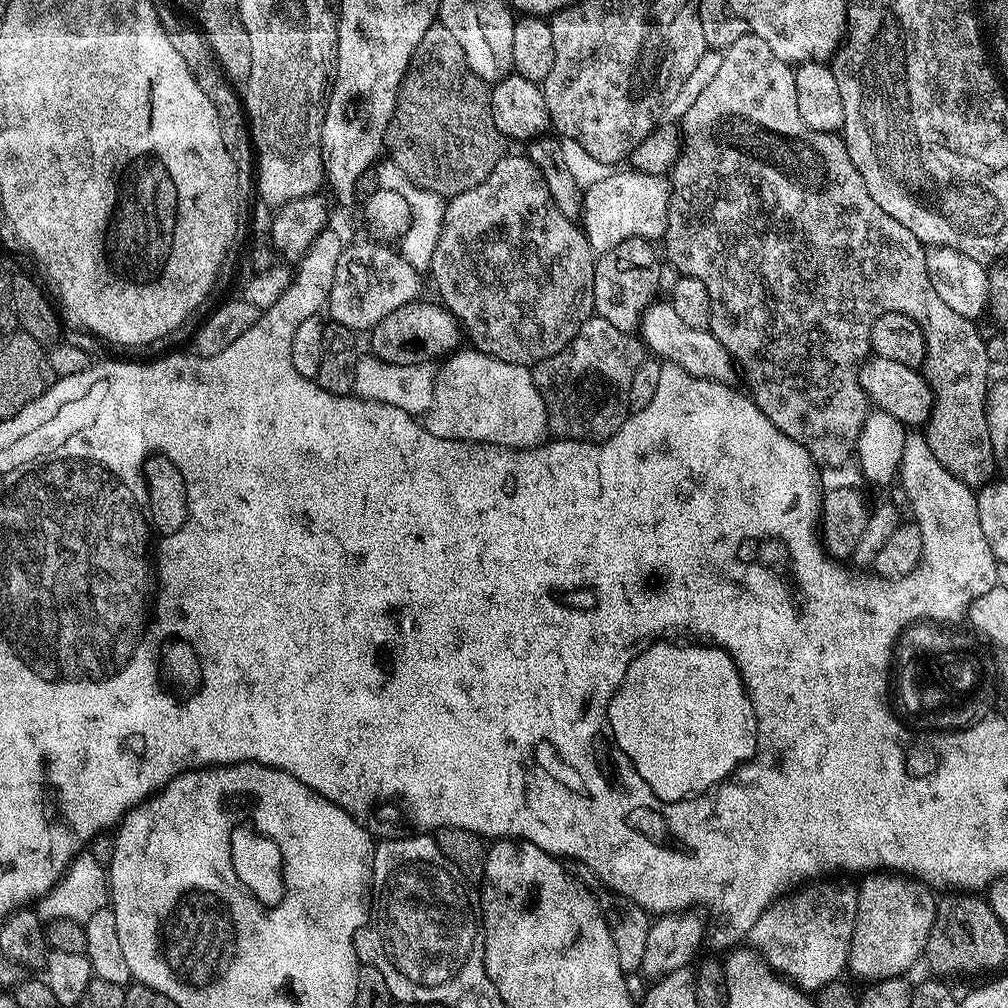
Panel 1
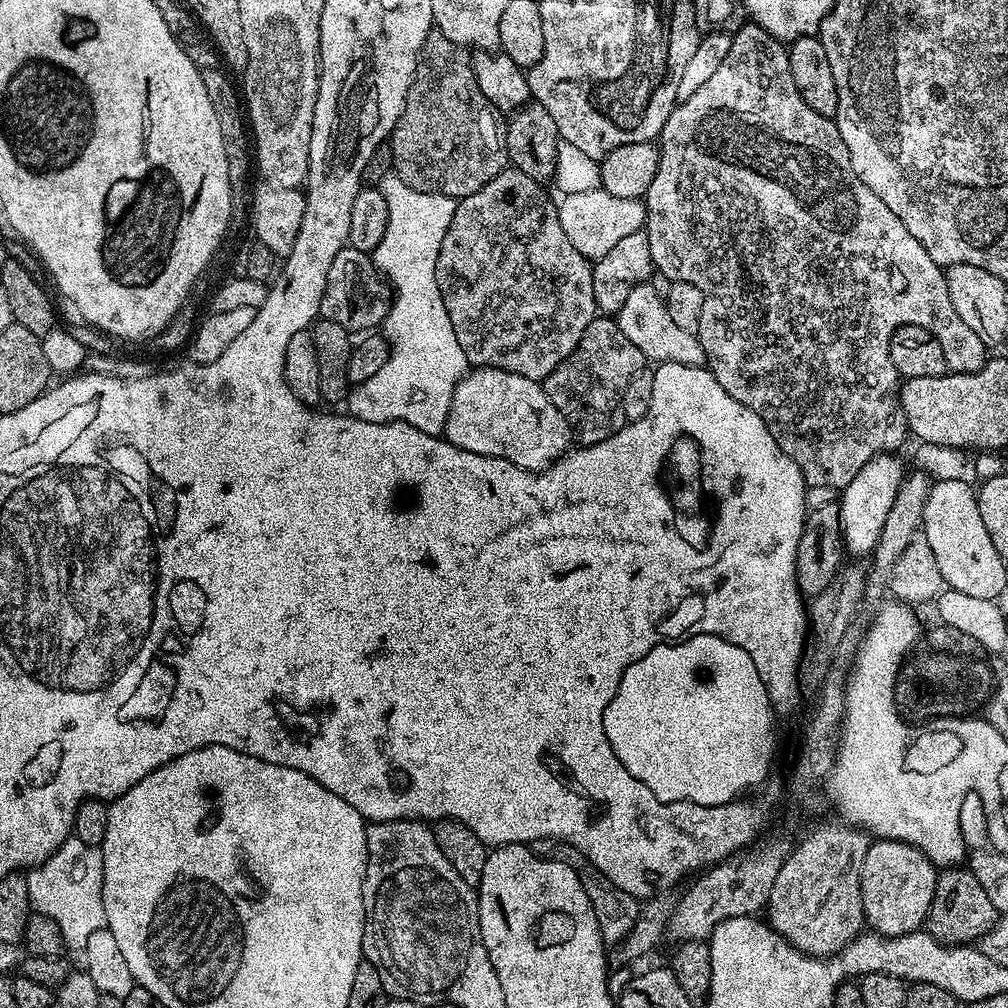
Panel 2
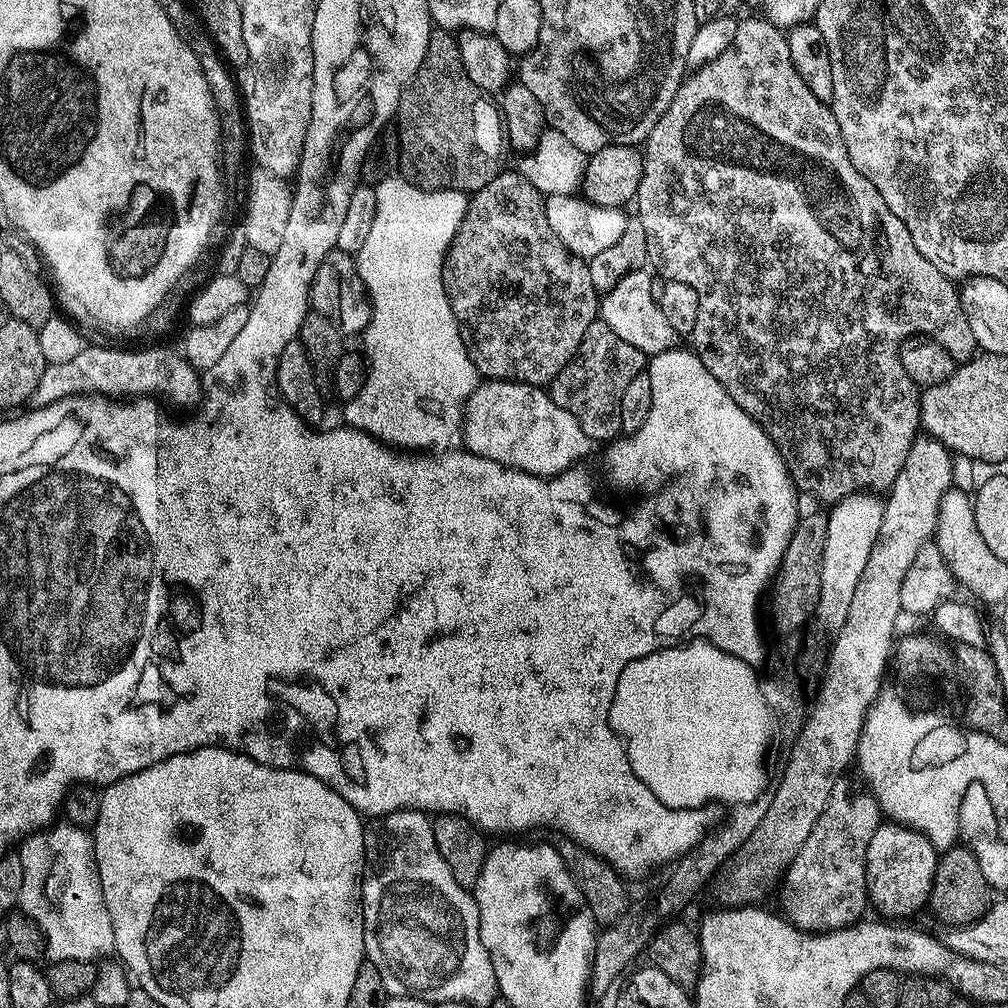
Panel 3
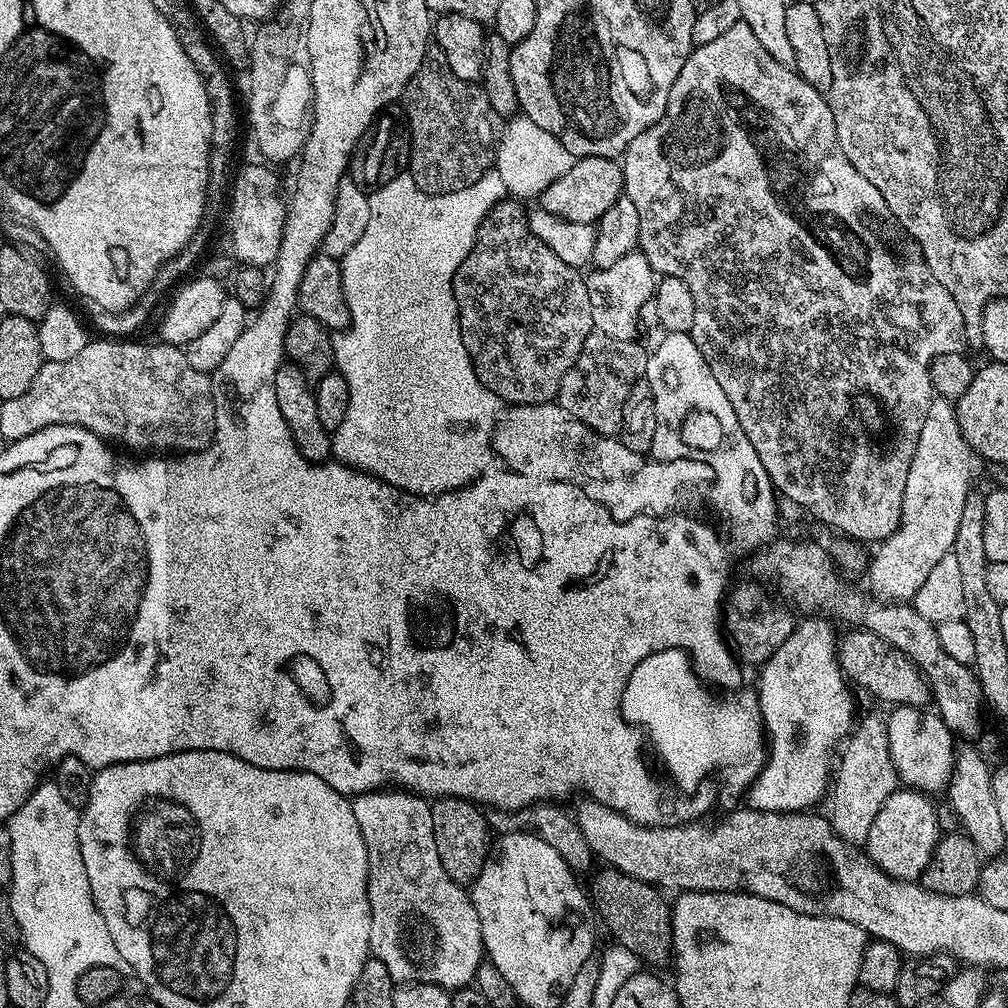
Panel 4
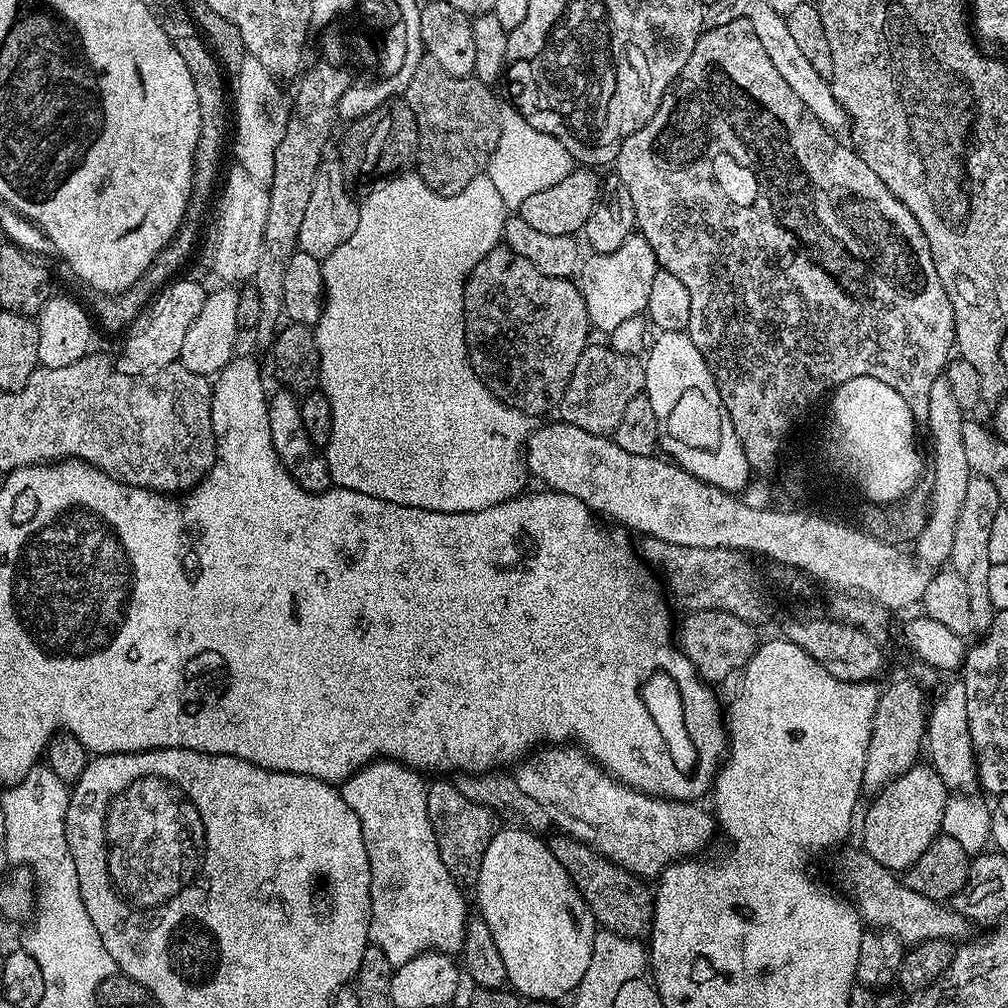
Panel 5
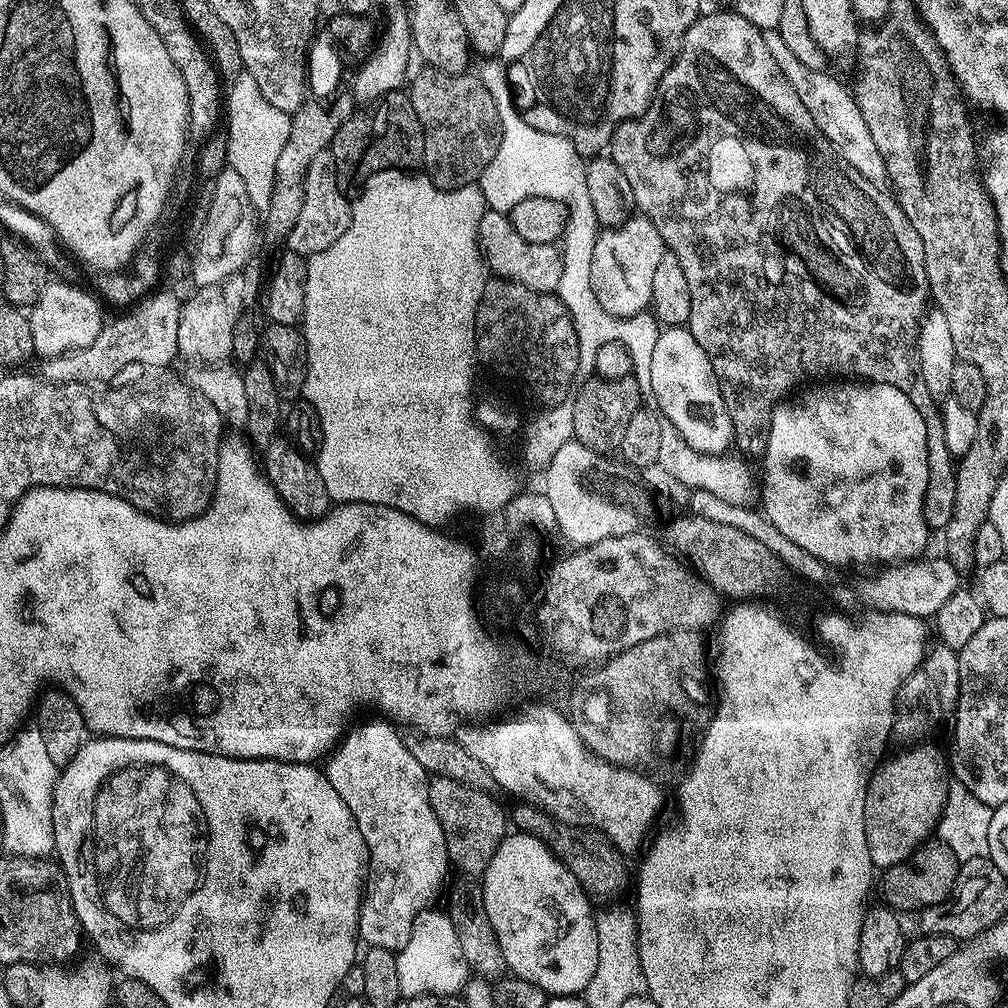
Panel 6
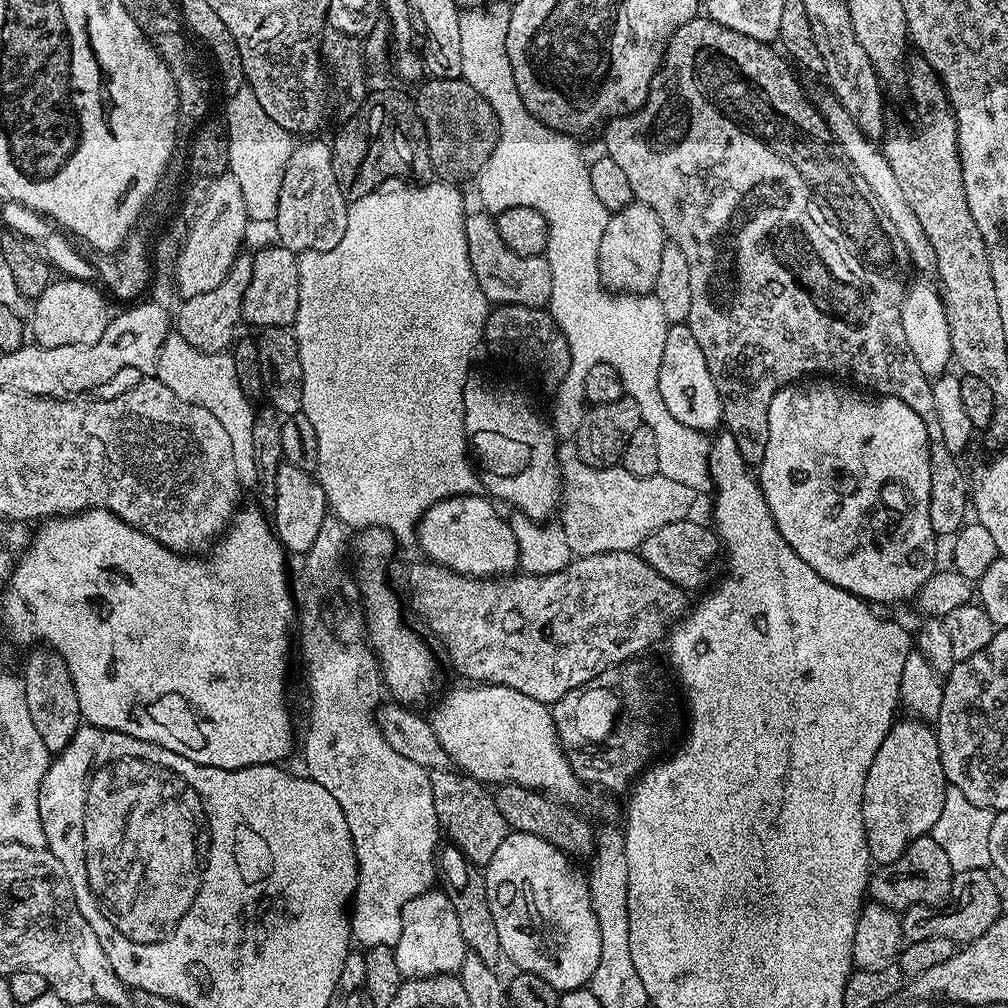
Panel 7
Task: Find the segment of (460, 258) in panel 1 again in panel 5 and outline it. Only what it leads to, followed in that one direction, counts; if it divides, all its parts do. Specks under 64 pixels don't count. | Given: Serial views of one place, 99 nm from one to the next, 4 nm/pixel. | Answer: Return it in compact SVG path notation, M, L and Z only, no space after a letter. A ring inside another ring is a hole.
M507 246L492 248L490 254L474 266L464 283L464 337L472 369L503 404L533 418L559 409L570 374L574 374L578 358L582 358L590 343L588 332L588 311L579 283L563 276L542 274L534 262L522 258Z

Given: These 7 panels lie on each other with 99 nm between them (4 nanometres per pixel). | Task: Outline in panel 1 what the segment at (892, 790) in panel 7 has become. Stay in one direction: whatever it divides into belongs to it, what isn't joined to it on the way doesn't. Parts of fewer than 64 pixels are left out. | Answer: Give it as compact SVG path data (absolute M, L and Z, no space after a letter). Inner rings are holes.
M873 870L859 881L858 914L848 968L864 982L904 976L924 955L936 917L937 893L923 880L893 870Z

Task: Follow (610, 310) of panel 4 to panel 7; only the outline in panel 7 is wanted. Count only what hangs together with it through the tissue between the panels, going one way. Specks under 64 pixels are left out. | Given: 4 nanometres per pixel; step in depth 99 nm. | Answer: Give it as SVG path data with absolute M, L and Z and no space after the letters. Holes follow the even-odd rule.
M633 202L622 210L611 213L606 222L606 230L602 230L602 246L598 246L598 262L600 278L605 288L616 294L648 294L655 289L658 282L658 270L662 263L662 250L666 237L662 230L662 222L658 222L658 214L650 210L648 204Z

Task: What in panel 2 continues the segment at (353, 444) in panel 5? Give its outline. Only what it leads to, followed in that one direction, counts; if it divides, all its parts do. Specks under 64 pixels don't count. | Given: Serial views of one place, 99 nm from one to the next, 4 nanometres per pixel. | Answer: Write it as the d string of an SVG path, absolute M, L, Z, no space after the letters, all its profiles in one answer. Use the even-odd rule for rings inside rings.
M395 174L385 176L384 181L379 184L380 193L384 196L384 201L388 207L388 225L386 226L386 234L382 234L382 242L378 242L378 246L371 252L372 262L375 264L381 276L388 281L391 291L394 293L394 304L400 308L432 308L432 328L423 328L418 321L412 320L405 328L400 328L396 332L396 337L391 337L390 351L386 362L382 362L380 369L374 374L370 374L370 378L366 378L366 382L355 385L349 391L346 401L346 408L351 415L362 418L366 422L378 422L379 424L389 424L397 420L398 422L406 422L410 426L414 426L418 430L422 430L431 436L440 436L444 430L444 423L450 414L450 402L454 398L454 390L458 386L458 382L469 371L470 365L466 354L462 354L462 346L458 346L458 337L454 334L454 326L450 326L450 314L446 314L446 306L442 302L442 294L438 290L438 282L436 281L436 263L438 262L438 250L442 246L442 238L446 238L446 230L450 226L450 218L454 218L454 210L457 201L450 196L444 196L440 192L419 192L410 186L406 186L406 182L402 182L402 178Z

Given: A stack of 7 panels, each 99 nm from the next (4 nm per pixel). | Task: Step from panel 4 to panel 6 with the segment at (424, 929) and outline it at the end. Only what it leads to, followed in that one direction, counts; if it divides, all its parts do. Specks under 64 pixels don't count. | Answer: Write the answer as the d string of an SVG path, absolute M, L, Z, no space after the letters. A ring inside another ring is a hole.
M376 718L373 724L355 728L341 739L327 757L326 775L330 786L338 790L338 798L350 806L350 814L354 814L354 822L358 822L358 830L362 830L368 851L366 887L360 901L359 939L373 948L399 950L406 946L418 916L429 911L435 905L432 903L439 898L440 891L441 896L445 891L444 879L450 873L446 834L442 834L442 826L438 826L438 818L434 818L434 810L430 806L429 774L418 763L418 758L410 754L405 737L400 737L396 733L399 731L391 723L380 718Z

